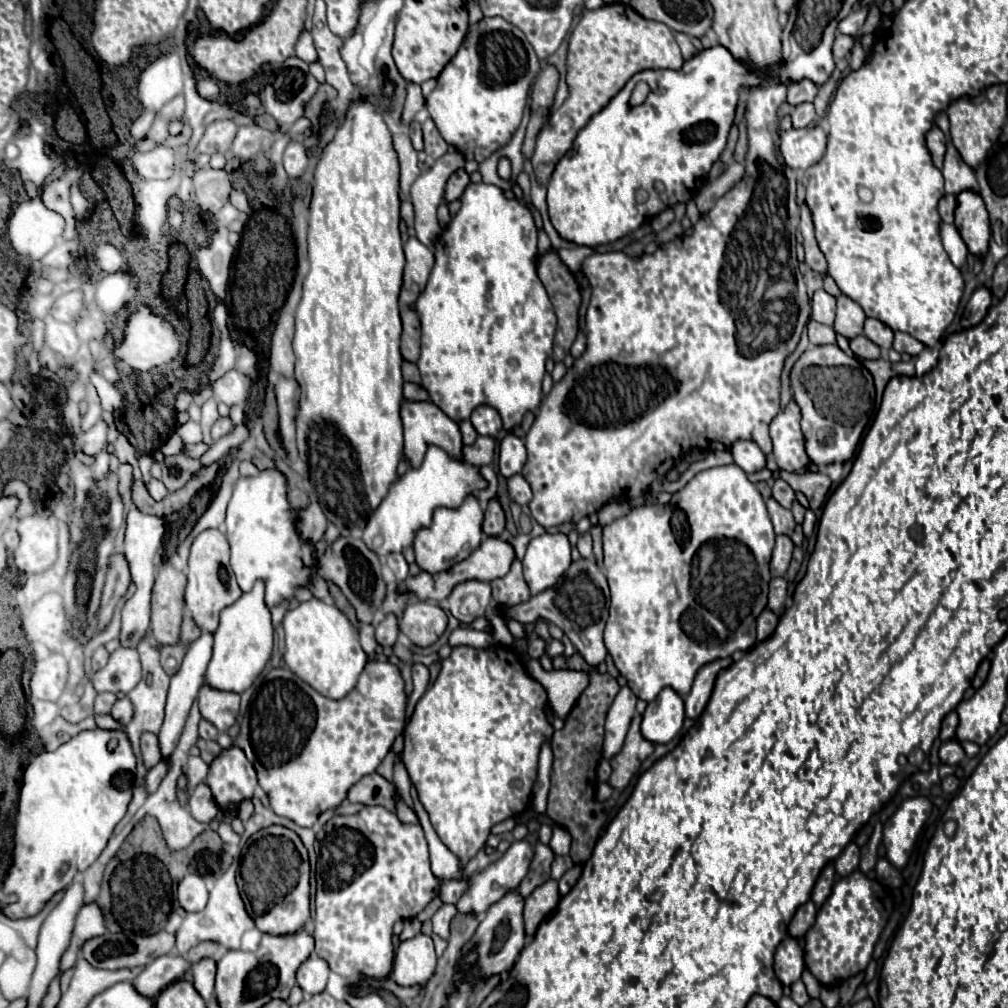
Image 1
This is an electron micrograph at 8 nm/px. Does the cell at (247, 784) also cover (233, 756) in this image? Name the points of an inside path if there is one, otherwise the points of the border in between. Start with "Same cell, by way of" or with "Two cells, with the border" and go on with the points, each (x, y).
Same cell, by way of (238, 771)

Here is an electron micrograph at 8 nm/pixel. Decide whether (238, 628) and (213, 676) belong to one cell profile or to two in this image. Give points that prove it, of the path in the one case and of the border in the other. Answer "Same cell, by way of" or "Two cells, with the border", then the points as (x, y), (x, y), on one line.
Same cell, by way of (222, 676)

